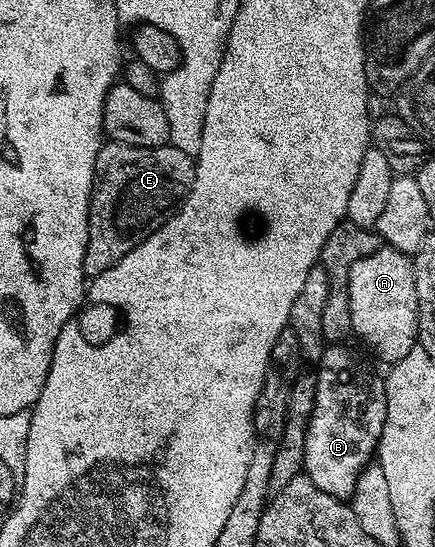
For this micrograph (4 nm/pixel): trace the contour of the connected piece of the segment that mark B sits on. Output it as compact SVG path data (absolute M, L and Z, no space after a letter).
M328 344L314 370L313 415L305 431L302 467L305 476L321 491L340 499L350 498L364 468L372 464L387 414L387 390L381 377L362 365L345 346Z

